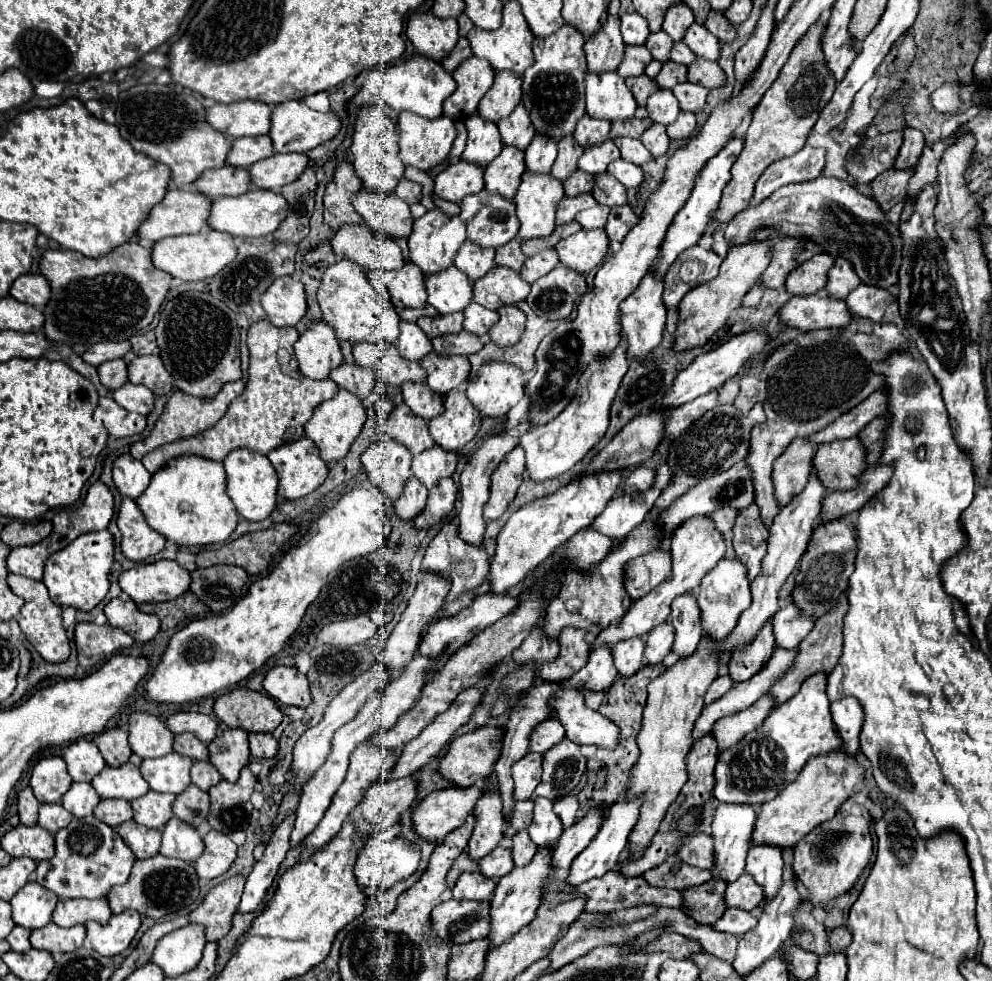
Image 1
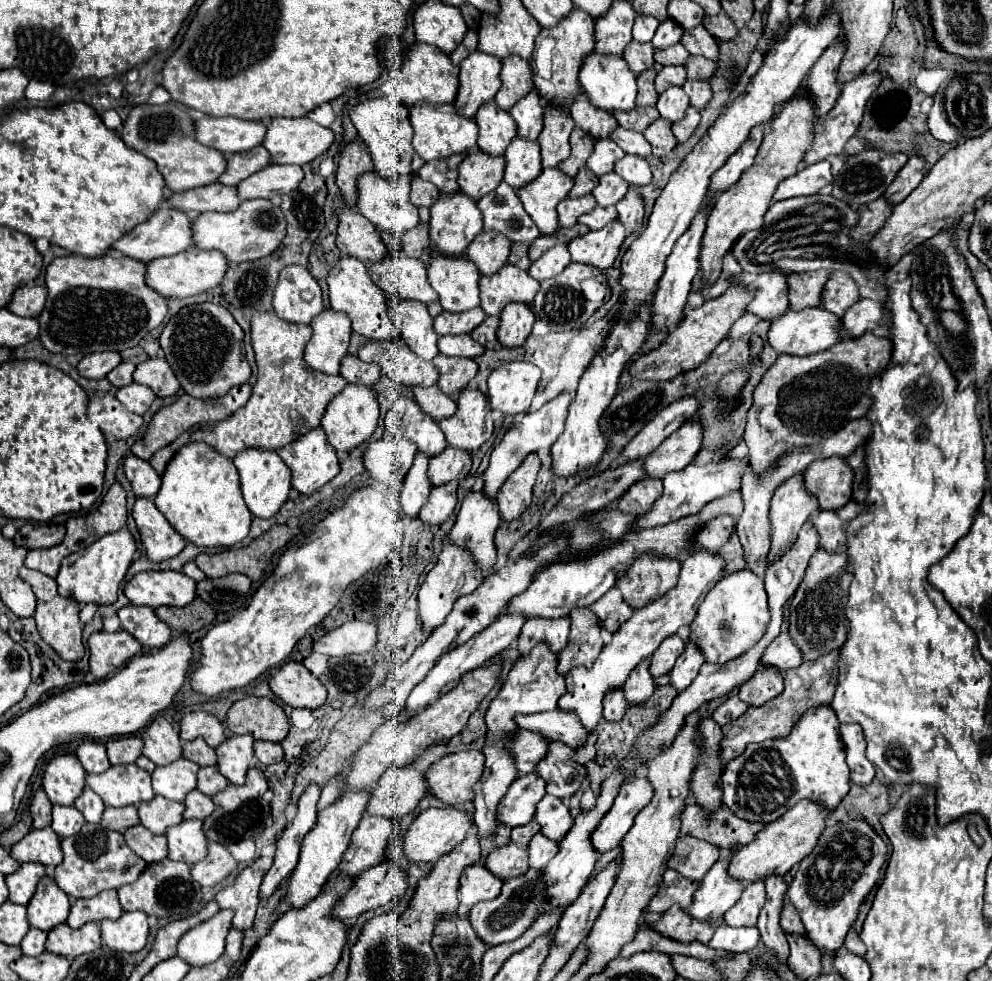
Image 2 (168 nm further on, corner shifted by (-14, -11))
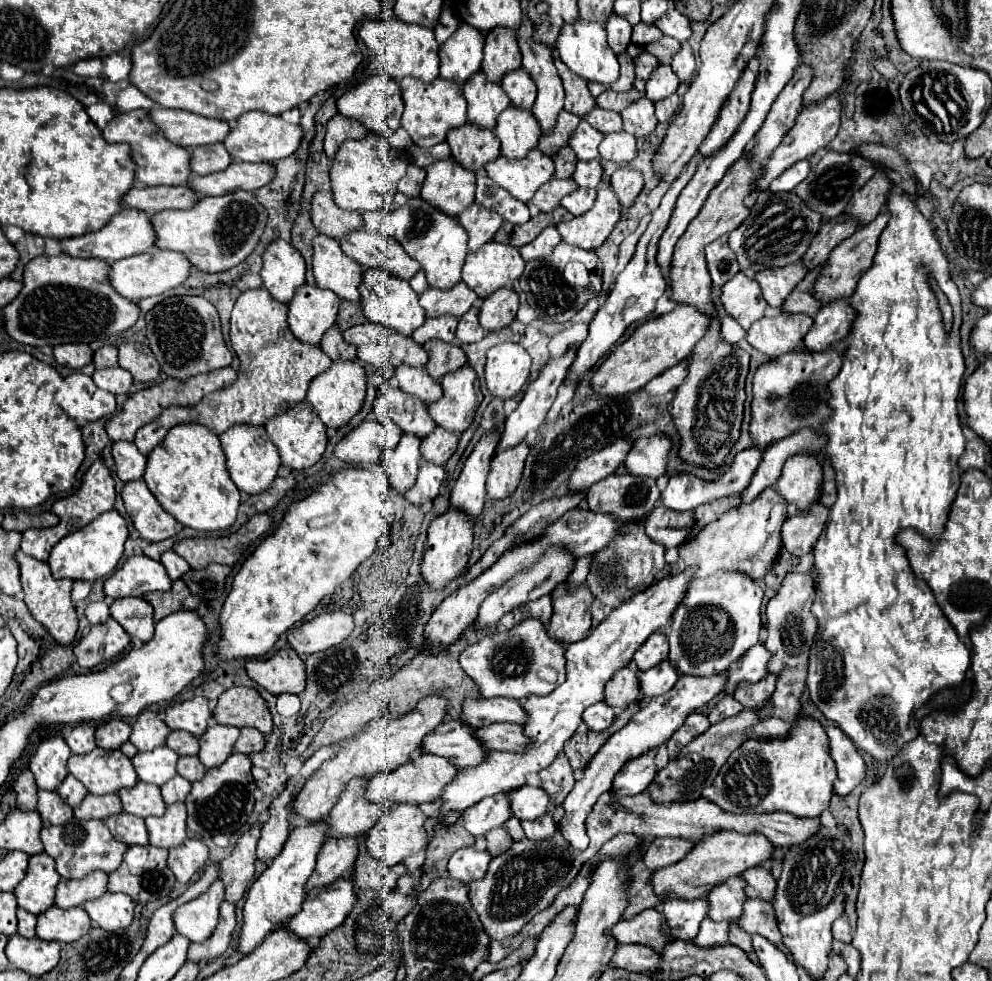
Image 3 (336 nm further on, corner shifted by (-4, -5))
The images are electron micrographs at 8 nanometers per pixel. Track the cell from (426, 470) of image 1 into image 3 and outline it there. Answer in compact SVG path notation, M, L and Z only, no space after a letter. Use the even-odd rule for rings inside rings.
M437 426L421 440L421 460L443 466L455 454L457 442L459 442L457 434Z

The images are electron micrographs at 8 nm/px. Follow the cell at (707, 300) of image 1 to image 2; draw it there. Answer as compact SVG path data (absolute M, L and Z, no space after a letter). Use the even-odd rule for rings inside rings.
M735 284L719 298L705 300L703 306L689 310L681 320L681 324L667 334L665 342L657 350L641 356L631 364L631 374L641 380L665 380L665 378L669 380L681 372L701 366L711 356L711 352L727 338L727 332L731 330L735 320L745 314L747 304L753 300L751 296L753 292L747 290L747 286Z

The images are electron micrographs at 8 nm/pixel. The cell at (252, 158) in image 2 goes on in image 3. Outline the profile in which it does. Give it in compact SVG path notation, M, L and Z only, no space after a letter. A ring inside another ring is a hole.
M221 142L209 144L209 146L197 146L191 150L191 172L205 176L211 172L225 170L233 160L229 158L229 152Z

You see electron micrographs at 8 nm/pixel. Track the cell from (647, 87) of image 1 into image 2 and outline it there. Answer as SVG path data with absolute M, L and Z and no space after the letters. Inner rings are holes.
M647 70L643 72L643 76L637 76L637 86L639 86L639 94L637 94L637 106L655 106L659 94L655 92L655 70Z

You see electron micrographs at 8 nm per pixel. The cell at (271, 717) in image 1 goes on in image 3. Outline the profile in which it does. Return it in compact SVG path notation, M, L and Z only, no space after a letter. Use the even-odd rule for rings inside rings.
M245 686L225 690L219 696L217 706L213 708L213 718L219 724L229 724L235 728L251 726L261 730L263 734L269 734L273 730L267 702L257 690Z

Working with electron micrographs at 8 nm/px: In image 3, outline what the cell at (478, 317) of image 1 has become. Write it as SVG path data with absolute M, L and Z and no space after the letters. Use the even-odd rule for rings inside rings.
M471 308L469 312L465 312L459 318L459 326L457 326L457 342L459 344L471 344L471 342L479 342L485 338L485 330L479 324L479 308Z

